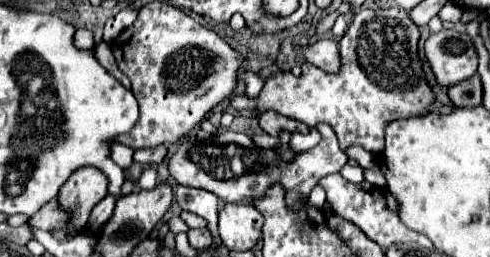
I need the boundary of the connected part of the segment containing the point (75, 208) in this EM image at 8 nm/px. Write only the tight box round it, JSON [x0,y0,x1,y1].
[55,166,107,240]

